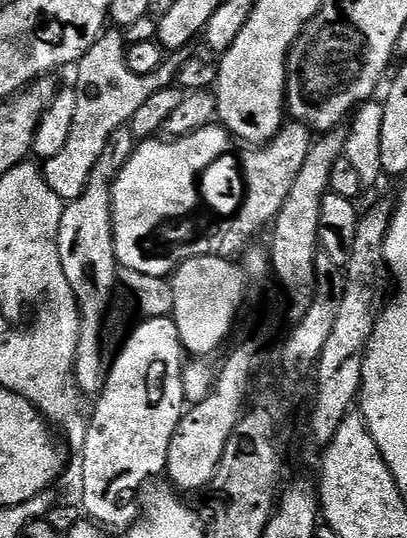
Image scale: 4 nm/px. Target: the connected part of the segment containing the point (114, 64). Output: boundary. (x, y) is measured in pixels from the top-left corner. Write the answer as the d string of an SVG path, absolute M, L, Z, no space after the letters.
M117 26L106 27L95 46L91 46L91 50L87 50L87 54L83 54L83 58L75 65L77 97L71 134L67 134L67 143L63 145L63 150L59 150L59 154L43 164L47 186L51 186L51 190L55 190L55 194L59 194L63 201L75 202L79 194L85 192L91 170L95 170L95 162L99 162L111 134L126 127L135 110L139 110L139 106L143 106L143 102L147 102L147 98L151 98L155 90L170 87L176 81L177 71L187 59L184 51L174 52L166 55L161 68L151 74L131 74L125 61L126 47L122 29Z

